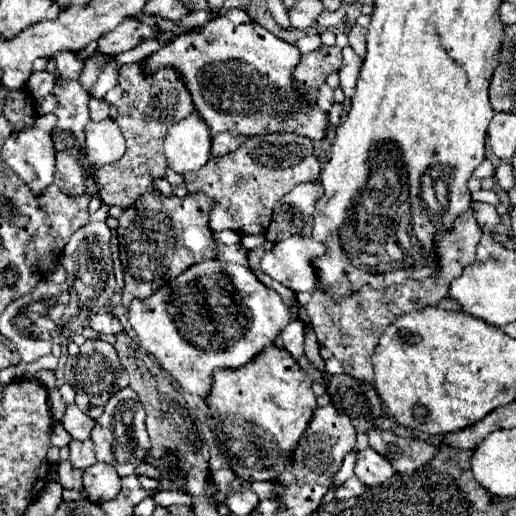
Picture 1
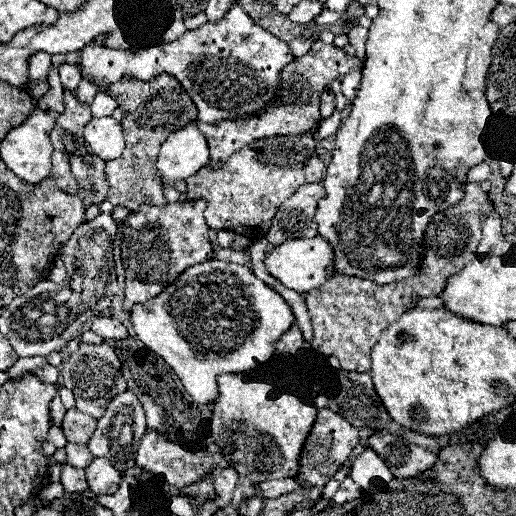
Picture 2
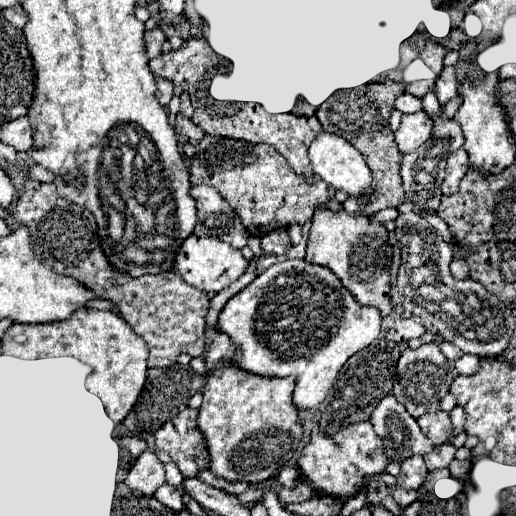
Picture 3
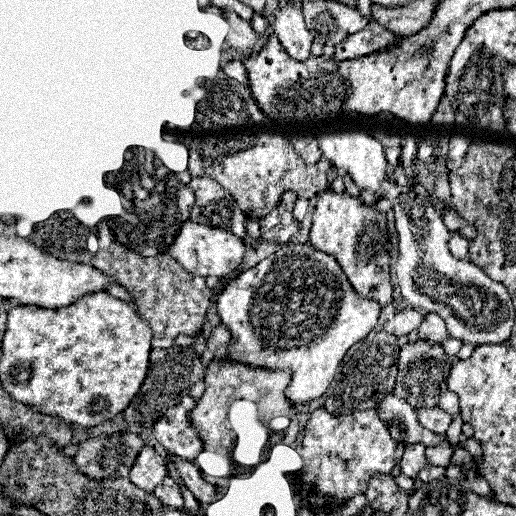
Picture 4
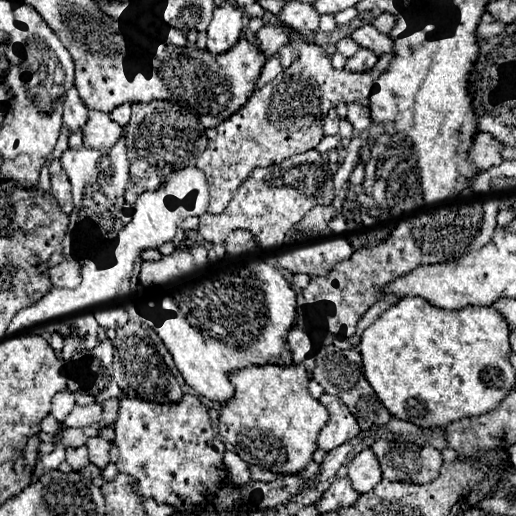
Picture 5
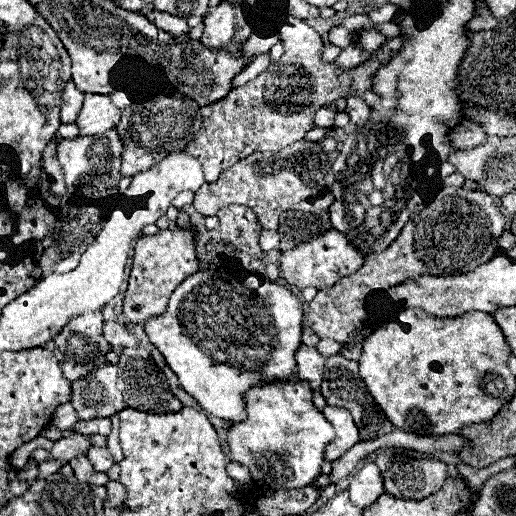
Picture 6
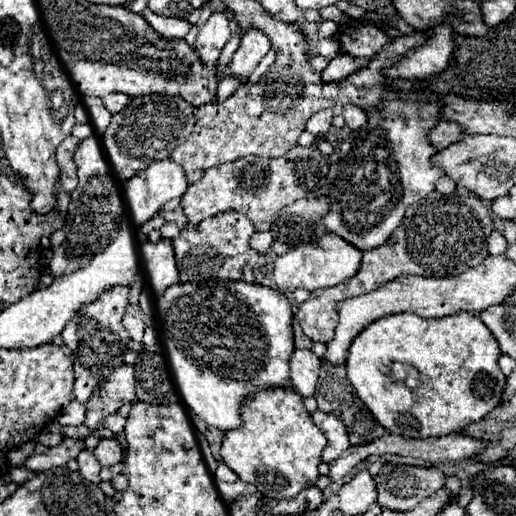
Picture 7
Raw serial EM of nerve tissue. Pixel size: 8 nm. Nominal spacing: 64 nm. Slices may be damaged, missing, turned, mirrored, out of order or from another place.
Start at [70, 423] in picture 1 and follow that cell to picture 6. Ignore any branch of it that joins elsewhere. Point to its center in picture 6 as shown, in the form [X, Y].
[96, 426]

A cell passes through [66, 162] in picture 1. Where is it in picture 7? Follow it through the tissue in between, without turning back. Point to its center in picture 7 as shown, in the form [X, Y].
[65, 150]

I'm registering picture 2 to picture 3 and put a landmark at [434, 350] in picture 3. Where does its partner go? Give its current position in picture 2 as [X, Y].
[81, 350]

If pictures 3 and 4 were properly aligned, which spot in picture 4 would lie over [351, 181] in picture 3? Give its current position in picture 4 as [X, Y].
[353, 154]

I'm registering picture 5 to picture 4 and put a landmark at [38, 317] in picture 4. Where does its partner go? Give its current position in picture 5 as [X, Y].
[475, 323]

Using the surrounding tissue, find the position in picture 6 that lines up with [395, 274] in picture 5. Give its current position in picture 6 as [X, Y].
[398, 286]

